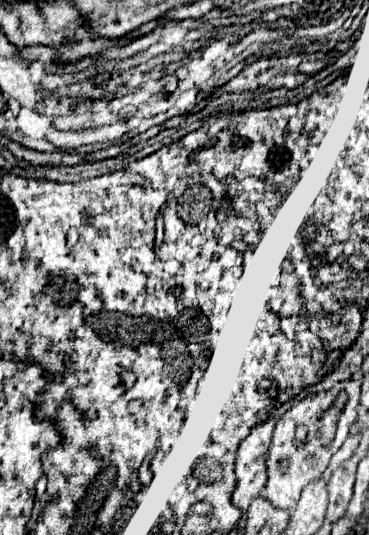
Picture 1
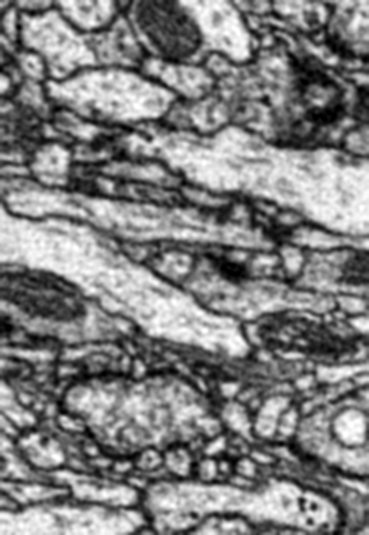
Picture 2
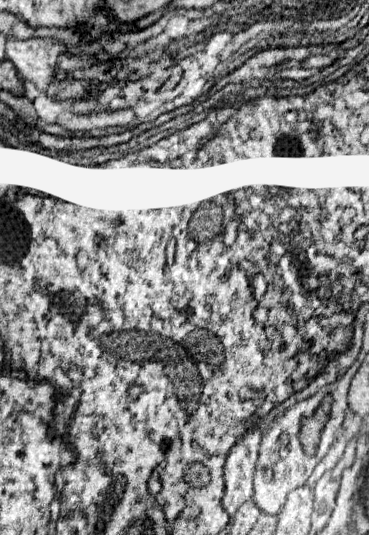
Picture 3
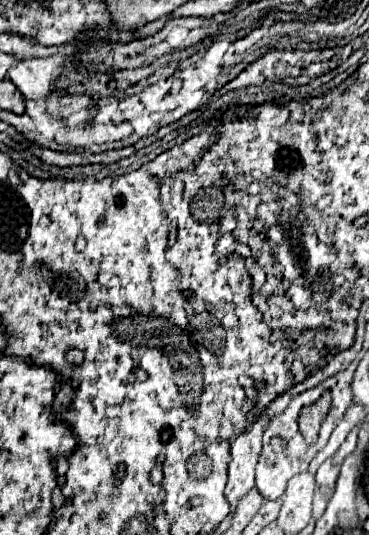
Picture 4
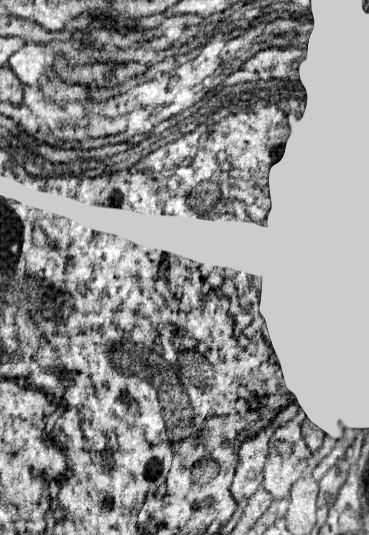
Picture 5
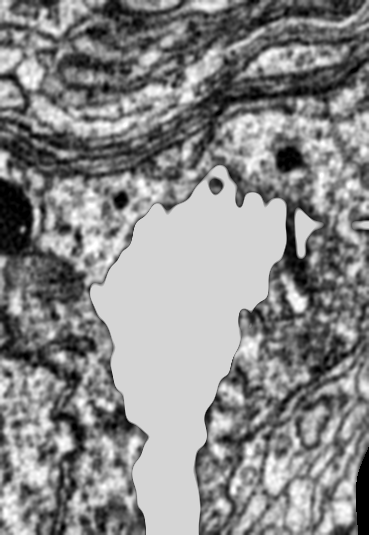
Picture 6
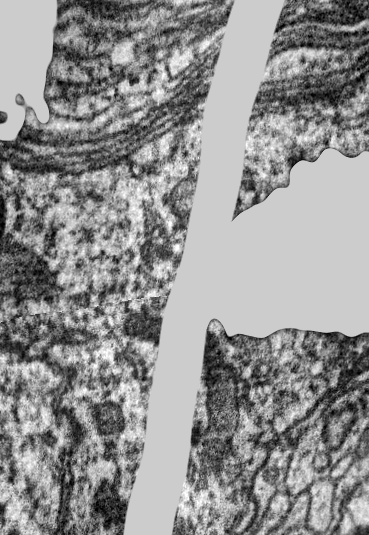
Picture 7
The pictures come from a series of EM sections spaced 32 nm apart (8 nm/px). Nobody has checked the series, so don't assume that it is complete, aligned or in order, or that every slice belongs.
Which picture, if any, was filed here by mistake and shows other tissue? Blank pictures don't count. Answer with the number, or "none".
2

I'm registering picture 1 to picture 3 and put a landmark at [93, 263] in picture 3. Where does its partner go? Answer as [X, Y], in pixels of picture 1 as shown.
[82, 241]

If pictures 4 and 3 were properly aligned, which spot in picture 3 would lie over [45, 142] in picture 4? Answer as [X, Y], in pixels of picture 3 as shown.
[45, 123]

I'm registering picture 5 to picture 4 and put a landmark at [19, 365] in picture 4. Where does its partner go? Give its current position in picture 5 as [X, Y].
[9, 387]

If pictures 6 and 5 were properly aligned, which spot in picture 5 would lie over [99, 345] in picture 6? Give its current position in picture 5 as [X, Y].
[88, 370]

